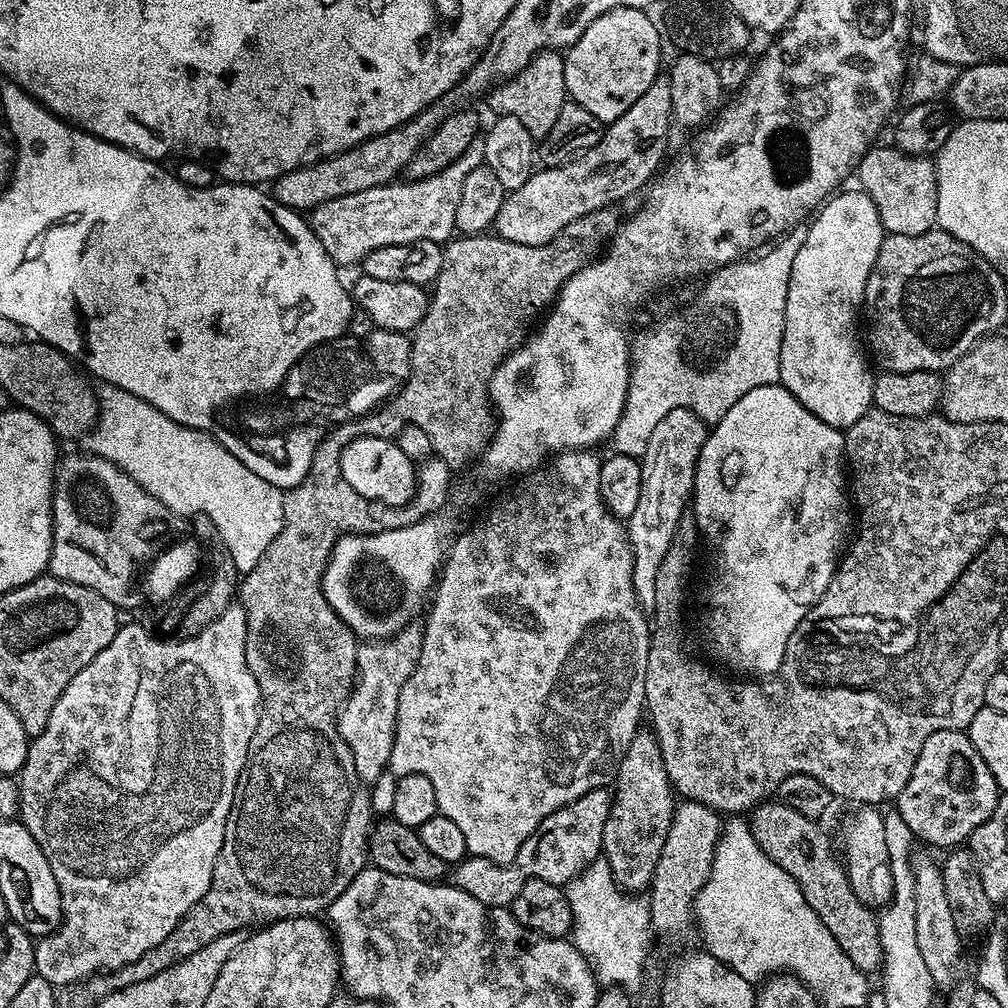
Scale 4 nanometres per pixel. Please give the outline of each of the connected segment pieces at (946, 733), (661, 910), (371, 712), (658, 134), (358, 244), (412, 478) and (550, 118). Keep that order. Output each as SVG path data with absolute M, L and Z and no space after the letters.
M938 730L938 734L930 734L918 754L918 762L914 762L914 774L910 774L910 782L906 782L906 790L902 790L898 801L898 815L910 826L913 837L917 841L925 840L936 848L951 850L963 845L982 822L994 814L996 804L1002 793L996 785L994 774L990 774L990 766L982 762L982 754L974 750L974 742L970 742L967 731Z
M684 800L673 807L672 825L666 834L666 842L650 885L652 927L659 935L661 932L664 936L684 936L688 931L693 931L696 895L710 878L714 850L721 831L721 813L713 808L697 800Z
M419 623L407 624L396 636L386 640L369 640L356 650L356 679L347 700L338 713L340 736L350 746L356 772L365 785L371 786L388 771L390 750L394 746L394 730L398 700L402 686L414 674L414 666L422 654L424 630Z
M658 78L626 114L601 131L600 140L590 150L573 156L567 164L533 171L526 186L508 192L496 215L495 235L531 248L542 246L570 226L570 222L589 216L599 208L619 205L619 200L634 195L640 187L641 191L665 163L668 127L673 124L670 86L667 79Z
M477 138L466 146L454 163L446 166L446 170L427 176L425 180L384 184L358 194L346 194L311 209L310 223L314 234L334 261L339 261L340 256L359 257L365 252L373 252L381 244L411 244L421 234L440 238L443 232L453 231L458 198L462 198L462 182L466 182L466 174L482 163L484 141Z
M360 436L351 440L340 455L343 477L362 497L385 507L407 507L416 493L418 481L416 479L417 465L396 442L383 436Z
M556 50L539 52L517 76L512 76L496 85L491 92L487 93L486 101L493 108L496 116L509 116L518 118L526 130L534 138L542 138L550 134L550 126L558 114L562 114L562 106L566 103L568 87L564 77L564 56Z

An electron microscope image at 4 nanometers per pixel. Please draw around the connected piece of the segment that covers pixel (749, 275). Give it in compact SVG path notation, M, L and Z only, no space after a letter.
M797 226L763 254L723 264L703 281L704 289L696 304L658 321L637 336L635 333L626 406L610 437L615 454L643 457L654 426L670 410L685 408L705 424L715 426L726 410L750 390L780 383L786 290L794 258L802 250L807 233L807 227Z

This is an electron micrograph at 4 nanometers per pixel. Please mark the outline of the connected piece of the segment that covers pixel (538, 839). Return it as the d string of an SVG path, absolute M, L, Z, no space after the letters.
M607 787L590 790L582 798L554 810L540 823L538 830L522 842L511 864L495 864L486 858L468 856L450 872L450 883L458 890L466 890L470 898L478 898L487 908L508 908L518 898L518 890L528 880L541 880L567 886L586 866L593 864L604 846L606 818L610 814L612 792Z

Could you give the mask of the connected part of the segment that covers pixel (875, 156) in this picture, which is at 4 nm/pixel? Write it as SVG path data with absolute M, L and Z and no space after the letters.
M873 146L859 162L859 187L878 208L880 221L885 233L897 236L917 236L931 232L937 227L936 203L936 166L927 156L907 156L895 146L880 148Z

